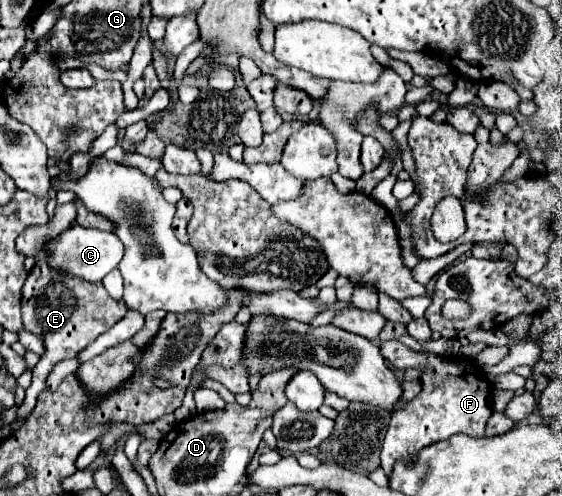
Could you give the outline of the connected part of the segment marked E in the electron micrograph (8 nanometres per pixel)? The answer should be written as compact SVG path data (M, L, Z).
M42 256L36 266L30 270L24 294L22 294L22 320L24 328L32 334L44 338L46 352L40 362L32 368L32 382L25 390L24 404L18 408L16 418L28 418L36 406L38 394L46 388L46 378L54 364L76 358L90 342L94 342L100 334L110 330L118 320L126 316L124 302L116 302L108 296L108 292L100 284L90 284L70 272L54 270L48 264L48 258Z

